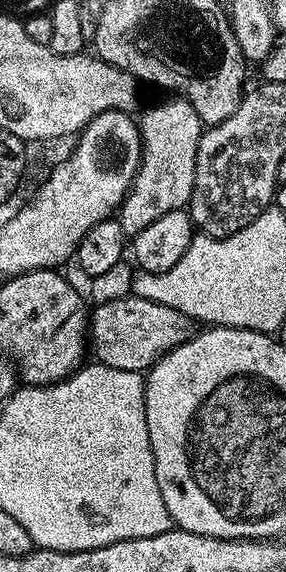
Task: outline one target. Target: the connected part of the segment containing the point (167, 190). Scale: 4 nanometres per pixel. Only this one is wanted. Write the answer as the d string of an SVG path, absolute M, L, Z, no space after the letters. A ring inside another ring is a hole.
M172 98L165 99L154 107L146 106L139 115L141 164L115 215L126 237L143 233L143 229L147 229L151 221L159 221L163 213L186 210L191 201L195 186L196 154L203 124L199 113L195 113L186 99Z

